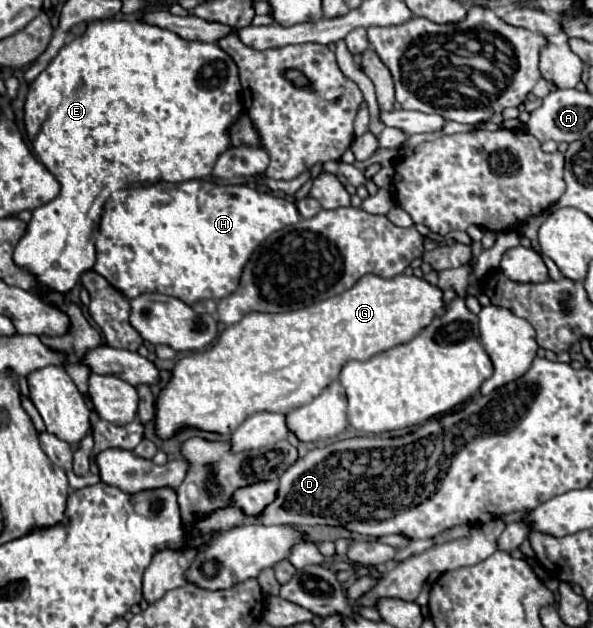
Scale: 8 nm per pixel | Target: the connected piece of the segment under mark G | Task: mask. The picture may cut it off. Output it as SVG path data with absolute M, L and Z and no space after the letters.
M365 274L349 290L315 302L301 310L261 314L251 312L241 322L229 326L213 344L201 352L189 354L173 368L173 378L157 400L157 434L171 438L181 426L195 426L217 434L231 434L253 412L285 412L309 404L331 382L339 378L341 366L349 360L369 360L371 356L385 352L397 344L413 340L433 318L445 314L443 290L429 284L425 278L397 274L393 278L381 278L377 274Z

